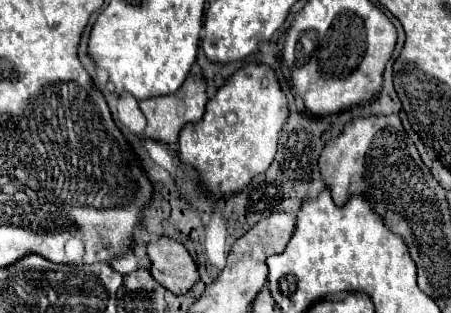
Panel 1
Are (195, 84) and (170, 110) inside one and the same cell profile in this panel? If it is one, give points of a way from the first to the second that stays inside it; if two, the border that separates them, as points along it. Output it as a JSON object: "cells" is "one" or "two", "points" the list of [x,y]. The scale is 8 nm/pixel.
{"cells":"one","points":[[182,97]]}

